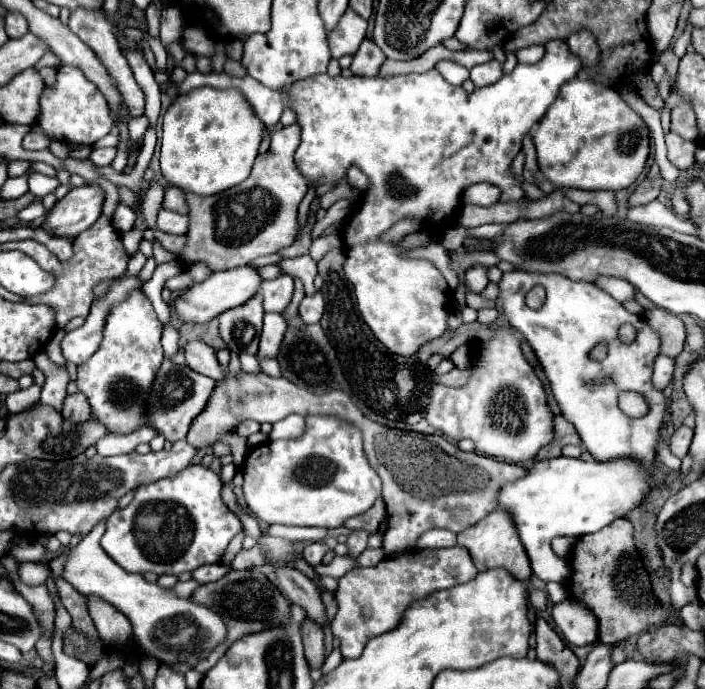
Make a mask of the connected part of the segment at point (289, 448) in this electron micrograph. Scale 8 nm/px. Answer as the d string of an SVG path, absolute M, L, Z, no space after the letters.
M309 416L309 428L297 440L273 440L253 448L243 466L243 494L249 510L267 524L285 526L343 526L351 516L367 512L381 494L381 480L363 454L361 432L339 420L327 416Z

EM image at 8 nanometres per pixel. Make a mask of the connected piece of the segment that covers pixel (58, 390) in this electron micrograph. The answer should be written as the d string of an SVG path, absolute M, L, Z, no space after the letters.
M45 350L37 352L37 356L33 360L35 360L37 368L45 374L45 384L43 384L43 390L41 390L41 402L61 410L63 398L67 396L67 392L65 392L67 382L69 382L67 370L63 366L59 366L59 364L51 362Z

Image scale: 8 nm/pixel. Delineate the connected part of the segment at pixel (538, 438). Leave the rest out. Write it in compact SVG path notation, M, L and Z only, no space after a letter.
M499 328L487 344L479 344L473 348L473 358L469 364L473 372L465 386L447 388L433 382L431 402L427 408L427 422L433 428L441 430L447 438L455 438L455 440L471 438L475 442L475 450L483 456L493 456L505 462L533 460L539 448L543 448L545 444L553 440L553 412L549 408L547 394L541 380L537 378L537 374L533 372L533 368L529 366L529 362L525 360L521 352L521 346L519 346L521 340L523 340L521 332L513 328L511 330Z

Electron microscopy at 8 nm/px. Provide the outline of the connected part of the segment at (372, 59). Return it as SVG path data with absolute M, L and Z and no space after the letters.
M365 38L353 56L351 72L355 76L377 76L377 70L383 64L383 60L385 60L385 54L381 52L381 48L377 48L373 40Z

